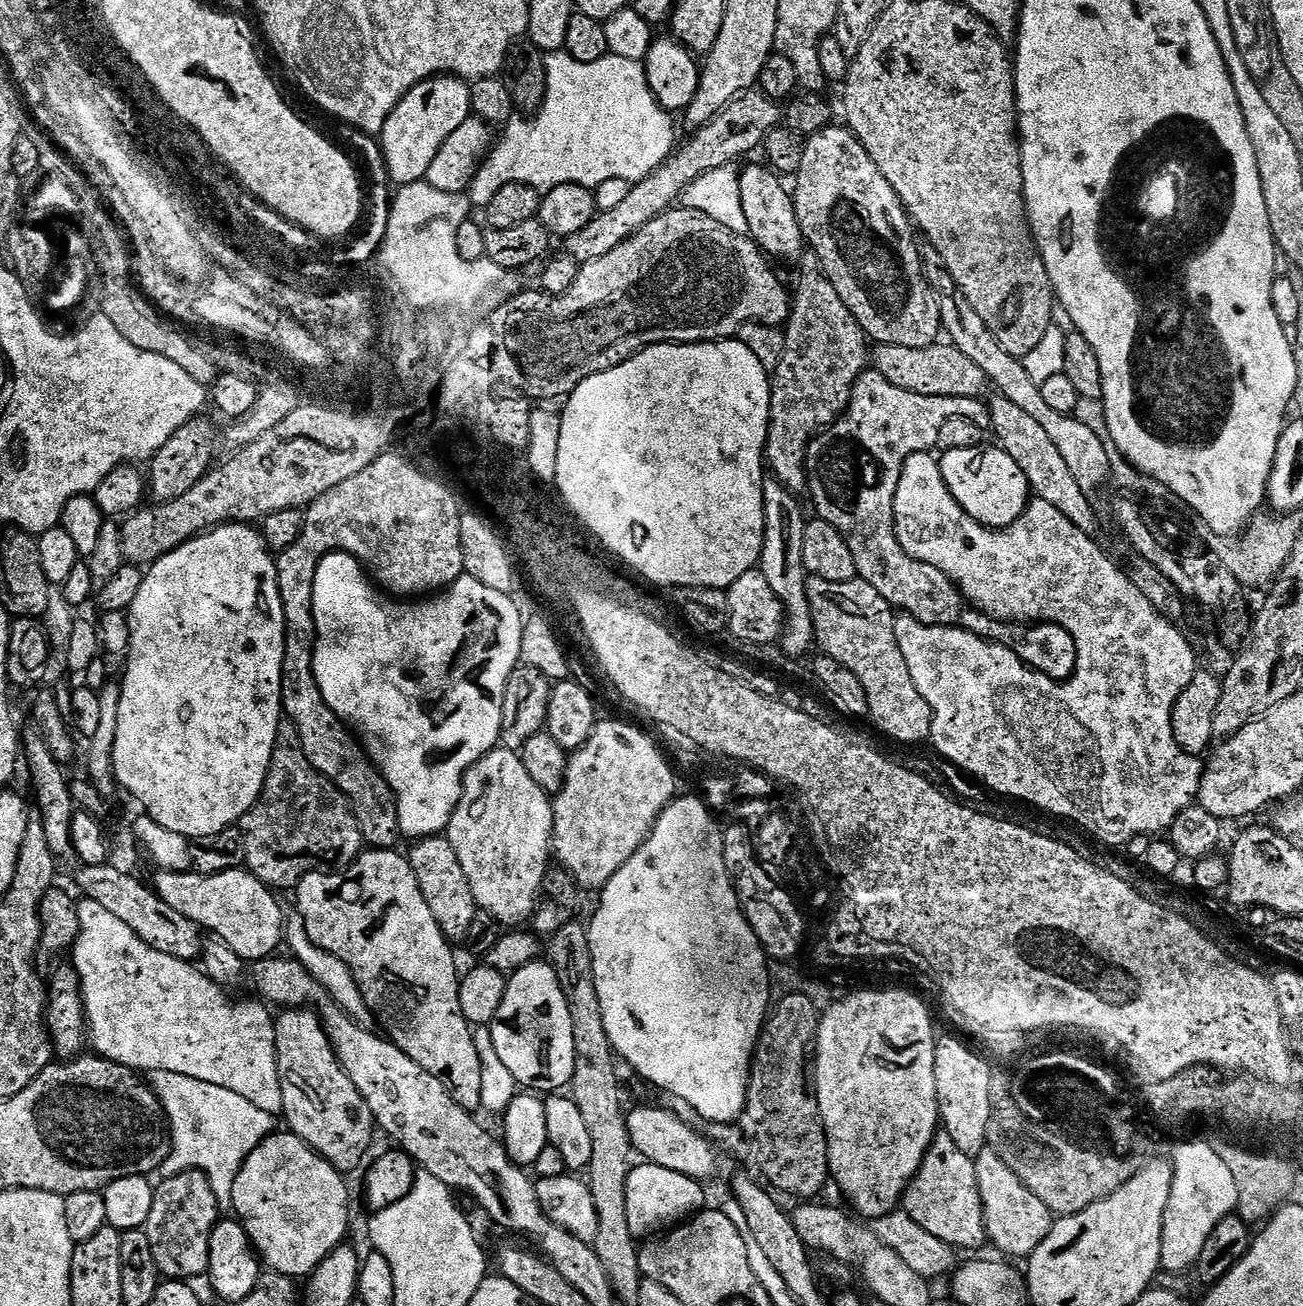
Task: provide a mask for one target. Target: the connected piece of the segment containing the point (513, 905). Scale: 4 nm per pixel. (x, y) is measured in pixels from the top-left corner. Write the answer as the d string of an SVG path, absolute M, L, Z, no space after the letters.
M497 746L465 774L462 798L450 818L446 835L450 846L454 846L454 854L458 854L458 862L462 862L466 882L470 882L470 890L474 890L479 911L487 912L504 926L520 926L531 917L532 911L536 909L536 901L540 899L540 887L554 856L553 826L554 814L549 793L544 792L542 786L534 782L534 778L530 778L526 766L522 766L519 752Z

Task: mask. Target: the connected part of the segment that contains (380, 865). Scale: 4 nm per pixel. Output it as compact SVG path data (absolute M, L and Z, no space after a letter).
M386 848L365 850L360 853L360 857L353 864L349 864L343 870L325 870L306 874L294 889L297 904L295 904L295 907L302 919L304 919L306 934L310 934L310 942L314 942L314 946L334 954L334 958L342 958L342 962L346 962L346 966L350 966L350 970L362 990L362 996L366 998L368 1009L372 1011L372 1015L378 1021L378 1024L380 1020L381 1026L385 1028L383 1031L386 1033L387 1039L399 1046L410 1058L414 1058L414 1062L418 1062L418 1066L422 1066L422 1070L434 1074L434 1078L438 1078L438 1082L442 1082L442 1086L446 1086L449 1094L456 1097L458 1106L462 1106L468 1112L475 1113L482 1105L482 1062L478 1058L476 1036L469 1025L468 1019L462 1014L460 1006L461 973L456 972L456 956L452 953L453 945L444 936L438 922L434 922L434 914L430 914L430 906L426 906L426 898L422 898L418 878L414 878L414 870L410 866L407 855L401 854L399 856L398 853L399 851Z

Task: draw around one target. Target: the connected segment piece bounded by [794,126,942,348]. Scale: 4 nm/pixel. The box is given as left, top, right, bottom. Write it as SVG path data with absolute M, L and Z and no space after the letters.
M829 126L807 137L804 142L802 166L794 173L794 199L800 229L812 232L836 232L836 244L819 249L820 266L830 278L838 298L846 302L850 314L862 326L869 341L877 345L930 346L941 339L940 311L936 293L924 276L924 261L920 258L920 244L914 225L904 210L904 203L886 182L882 170L870 158L860 139L847 127Z

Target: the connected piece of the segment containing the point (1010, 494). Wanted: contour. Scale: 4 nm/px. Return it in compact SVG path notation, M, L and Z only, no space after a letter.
M977 446L966 450L950 450L939 457L942 478L950 490L950 494L962 506L970 518L986 528L1009 528L1015 520L1026 511L1030 503L1030 489L1026 482L1026 474L1018 470L1018 462L1010 458L1004 449L991 446L983 452Z

